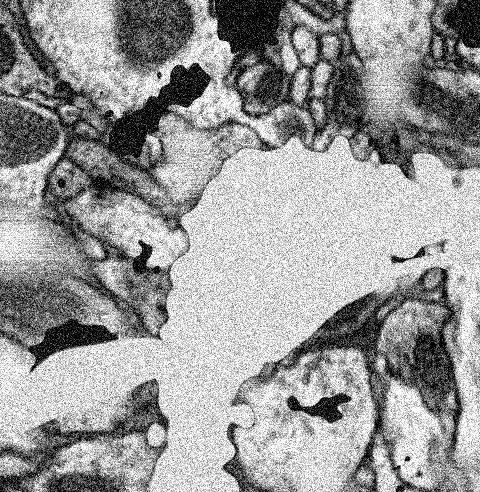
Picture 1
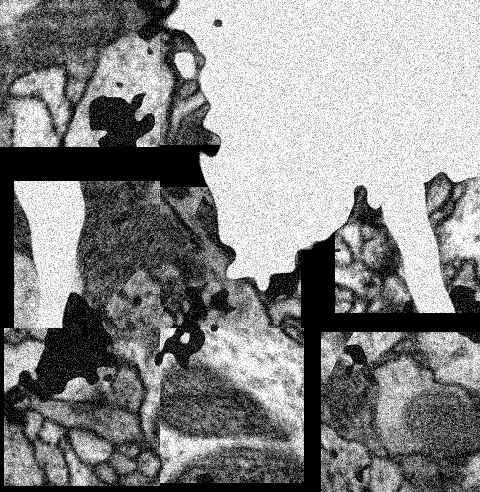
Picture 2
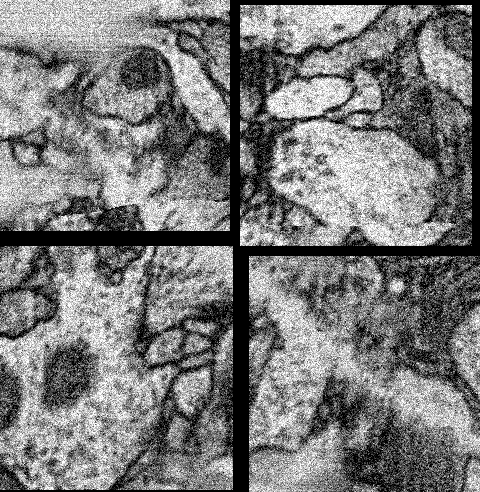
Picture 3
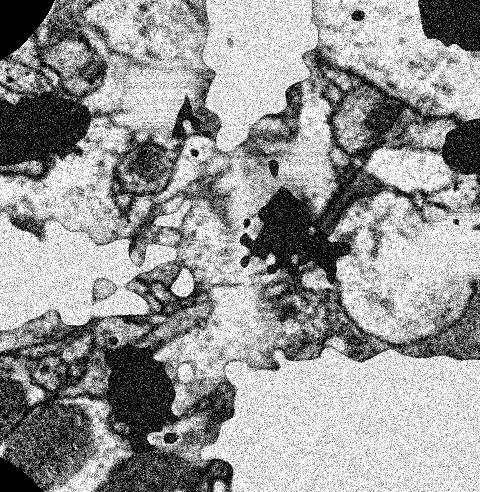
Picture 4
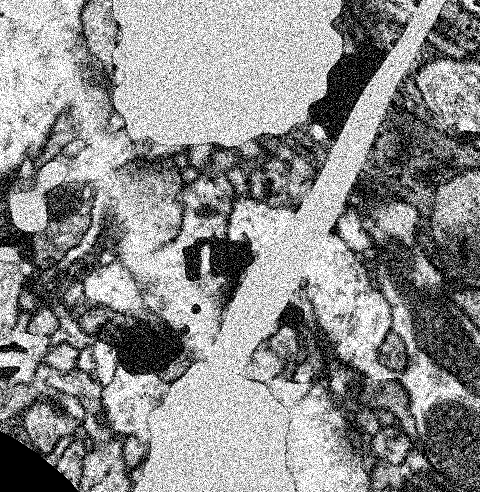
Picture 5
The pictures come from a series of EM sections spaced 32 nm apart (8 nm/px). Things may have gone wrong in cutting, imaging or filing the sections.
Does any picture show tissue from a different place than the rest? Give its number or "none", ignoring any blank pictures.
none

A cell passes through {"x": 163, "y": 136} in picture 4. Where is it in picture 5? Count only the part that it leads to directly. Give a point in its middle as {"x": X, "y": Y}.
{"x": 92, "y": 321}

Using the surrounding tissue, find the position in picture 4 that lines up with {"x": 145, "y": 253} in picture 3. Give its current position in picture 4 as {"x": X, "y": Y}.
{"x": 162, "y": 191}

